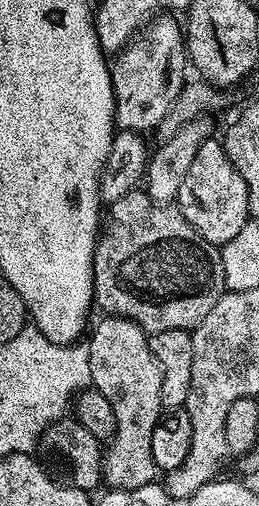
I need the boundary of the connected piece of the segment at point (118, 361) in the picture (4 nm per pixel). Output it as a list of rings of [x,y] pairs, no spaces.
[[[106,315],[103,321],[93,329],[88,337],[90,347],[90,380],[93,388],[111,401],[116,415],[115,435],[104,449],[102,459],[102,476],[105,484],[112,489],[135,489],[155,484],[154,473],[159,472],[158,464],[152,459],[152,431],[158,418],[162,416],[162,400],[160,399],[160,363],[156,363],[156,355],[150,350],[150,339],[147,330],[139,322],[129,321],[127,317]]]

